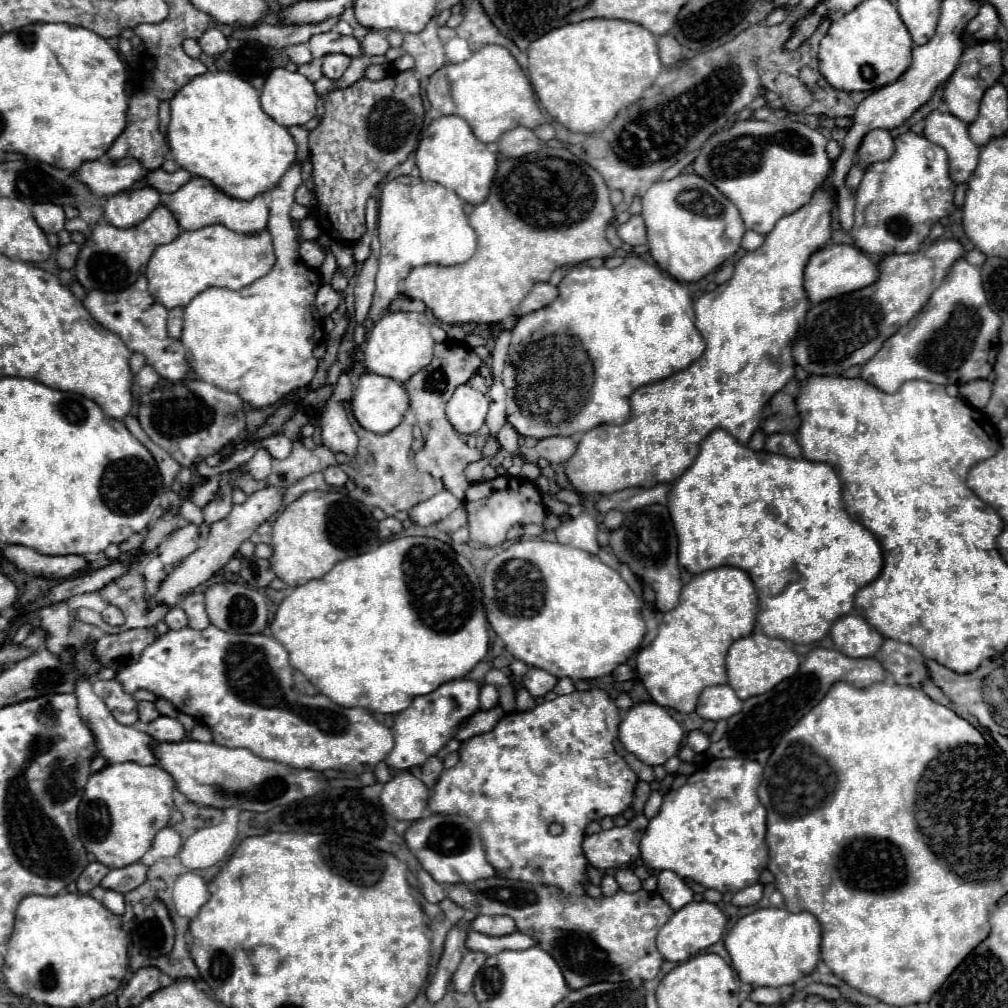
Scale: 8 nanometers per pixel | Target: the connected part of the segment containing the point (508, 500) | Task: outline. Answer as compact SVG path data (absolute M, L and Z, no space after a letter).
M498 476L488 482L470 484L470 488L466 490L466 512L468 512L470 538L486 546L504 544L506 534L514 524L542 524L546 516L538 488L526 478L510 478L510 476Z

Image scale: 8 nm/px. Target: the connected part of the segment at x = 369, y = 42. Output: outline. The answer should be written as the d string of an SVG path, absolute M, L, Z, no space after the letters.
M370 30L360 44L362 44L364 54L386 54L386 50L390 48L388 40L376 30Z

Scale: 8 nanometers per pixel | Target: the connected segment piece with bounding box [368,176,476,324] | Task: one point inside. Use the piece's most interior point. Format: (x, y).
(420, 222)

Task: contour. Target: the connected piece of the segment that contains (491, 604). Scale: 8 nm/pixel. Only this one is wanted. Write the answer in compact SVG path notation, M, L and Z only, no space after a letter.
M540 538L514 542L486 564L482 590L488 622L504 642L506 650L516 660L542 668L556 678L592 680L612 674L616 666L632 658L646 632L642 602L622 580L622 576L610 566L602 564L598 556L558 542Z

